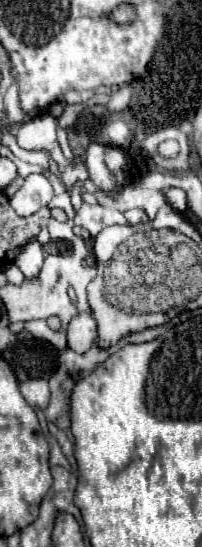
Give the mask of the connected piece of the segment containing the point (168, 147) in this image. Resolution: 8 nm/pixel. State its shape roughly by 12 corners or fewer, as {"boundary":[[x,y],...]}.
{"boundary":[[165,140],[157,146],[163,158],[179,154],[177,140]]}

